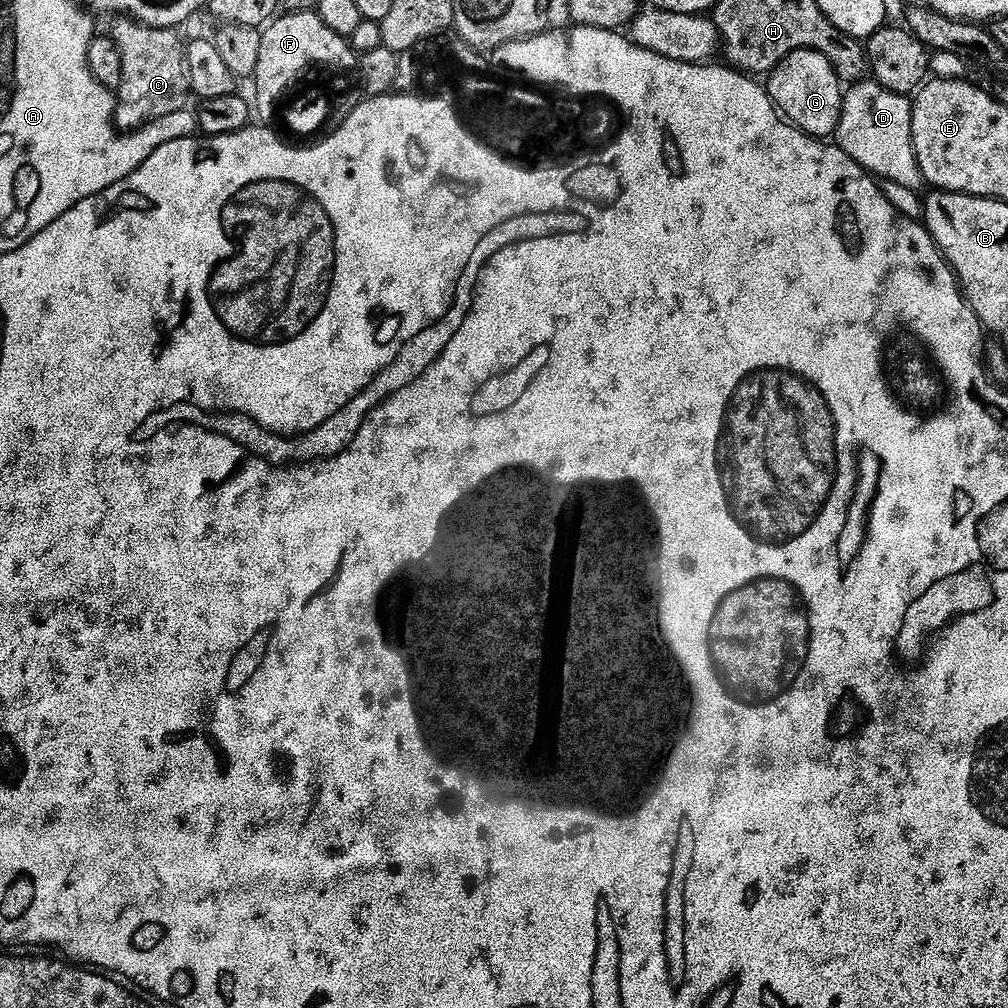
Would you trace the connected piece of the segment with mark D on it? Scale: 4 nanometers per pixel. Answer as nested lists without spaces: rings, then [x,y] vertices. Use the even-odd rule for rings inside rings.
[[[856,82],[849,88],[852,89],[849,92],[847,89],[842,96],[835,143],[873,177],[889,180],[900,188],[918,187],[922,177],[912,145],[912,100],[875,82]]]

